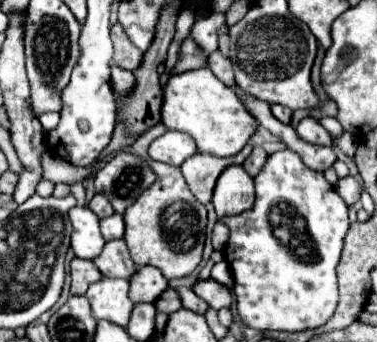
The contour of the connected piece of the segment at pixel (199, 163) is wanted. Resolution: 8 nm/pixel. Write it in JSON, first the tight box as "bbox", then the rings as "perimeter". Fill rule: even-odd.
{"bbox":[181,145,253,205],"perimeter":[[[247,145],[241,153],[237,153],[233,157],[217,157],[211,153],[197,153],[197,155],[189,157],[189,161],[185,161],[181,165],[181,173],[187,181],[189,191],[197,197],[197,201],[207,205],[211,201],[213,187],[215,187],[219,175],[229,165],[241,165],[249,157],[251,149],[253,149],[253,145]]]}

